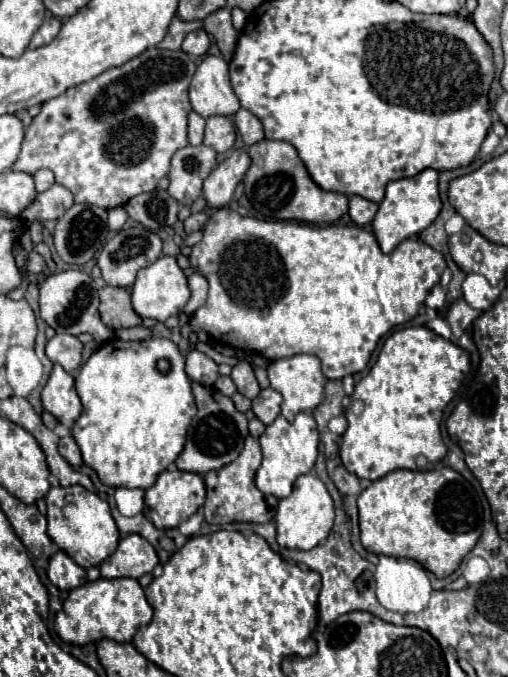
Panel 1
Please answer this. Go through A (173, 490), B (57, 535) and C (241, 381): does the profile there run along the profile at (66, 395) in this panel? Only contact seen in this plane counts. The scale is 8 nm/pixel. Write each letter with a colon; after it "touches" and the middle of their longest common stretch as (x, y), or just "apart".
A: apart
B: apart
C: apart

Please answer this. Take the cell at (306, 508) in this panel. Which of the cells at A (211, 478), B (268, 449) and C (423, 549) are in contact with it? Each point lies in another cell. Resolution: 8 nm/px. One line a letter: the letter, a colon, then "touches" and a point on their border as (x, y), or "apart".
A: touches (276, 509)
B: touches (292, 485)
C: apart

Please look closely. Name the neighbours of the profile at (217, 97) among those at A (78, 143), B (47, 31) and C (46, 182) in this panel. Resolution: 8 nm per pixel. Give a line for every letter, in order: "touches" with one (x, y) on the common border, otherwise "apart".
A: touches (189, 85)
B: apart
C: apart

